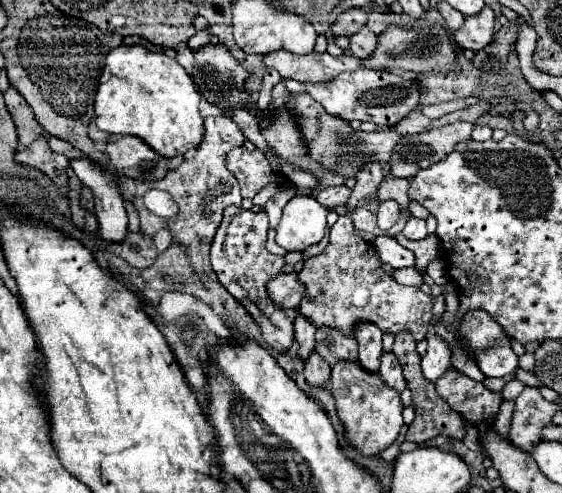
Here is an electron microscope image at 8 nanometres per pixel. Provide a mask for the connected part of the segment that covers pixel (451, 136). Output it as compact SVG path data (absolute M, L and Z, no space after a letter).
M457 122L401 138L393 152L393 162L389 162L389 174L397 178L413 178L417 170L443 160L459 142L469 140L473 128L475 126L469 122Z

